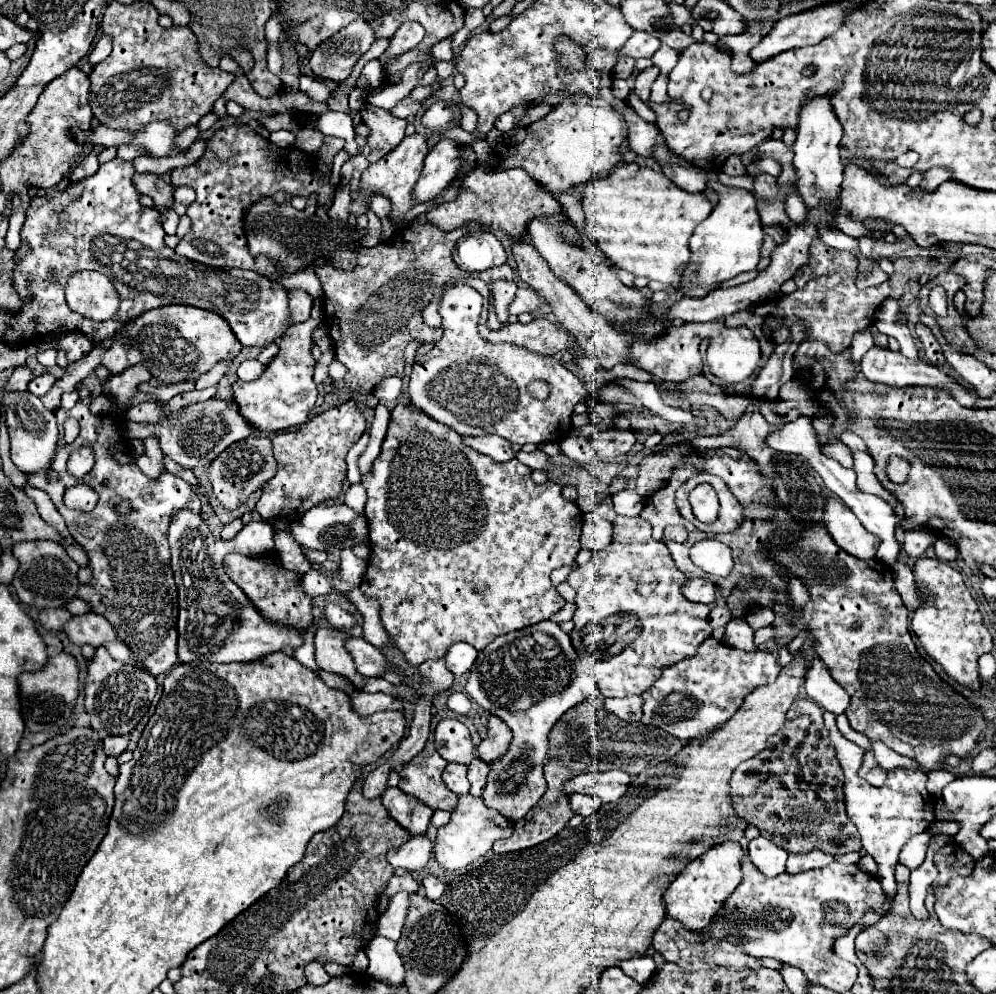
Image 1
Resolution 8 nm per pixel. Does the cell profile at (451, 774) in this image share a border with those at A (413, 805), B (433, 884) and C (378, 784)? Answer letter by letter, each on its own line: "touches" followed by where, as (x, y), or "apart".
A: apart
B: apart
C: apart

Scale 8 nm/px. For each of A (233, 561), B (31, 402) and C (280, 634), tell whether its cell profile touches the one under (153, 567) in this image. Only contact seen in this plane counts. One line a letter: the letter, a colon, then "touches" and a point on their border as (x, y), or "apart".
A: apart
B: touches (57, 436)
C: touches (173, 576)

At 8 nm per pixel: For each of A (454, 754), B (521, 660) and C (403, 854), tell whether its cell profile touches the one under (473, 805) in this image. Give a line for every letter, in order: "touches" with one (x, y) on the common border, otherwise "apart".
A: apart
B: touches (496, 811)
C: touches (432, 848)

